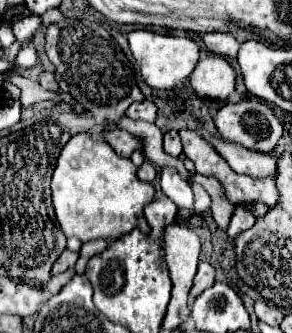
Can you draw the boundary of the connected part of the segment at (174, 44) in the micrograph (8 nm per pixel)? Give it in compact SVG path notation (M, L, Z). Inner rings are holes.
M132 30L128 34L128 42L130 42L130 50L140 66L140 74L142 74L144 82L158 90L174 90L178 86L178 82L186 82L200 60L200 48L190 38L162 36L162 34L152 34L148 30Z

